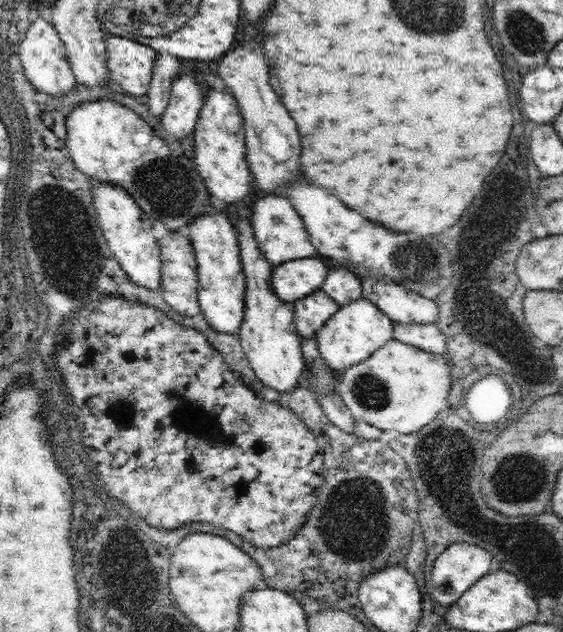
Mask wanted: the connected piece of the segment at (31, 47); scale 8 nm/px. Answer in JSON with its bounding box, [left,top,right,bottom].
[18,17,76,95]

